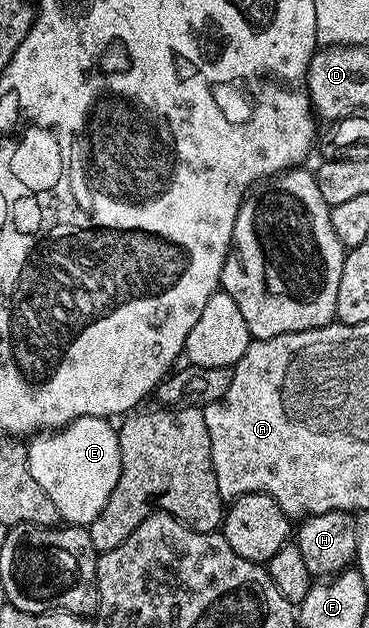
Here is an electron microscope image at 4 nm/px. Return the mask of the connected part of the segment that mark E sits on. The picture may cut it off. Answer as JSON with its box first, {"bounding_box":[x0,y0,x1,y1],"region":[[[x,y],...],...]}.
{"bounding_box":[27,417,122,527],"region":[[[78,417],[57,430],[37,433],[27,440],[28,464],[34,481],[54,501],[65,524],[87,527],[102,513],[122,469],[120,437],[108,419]]]}

